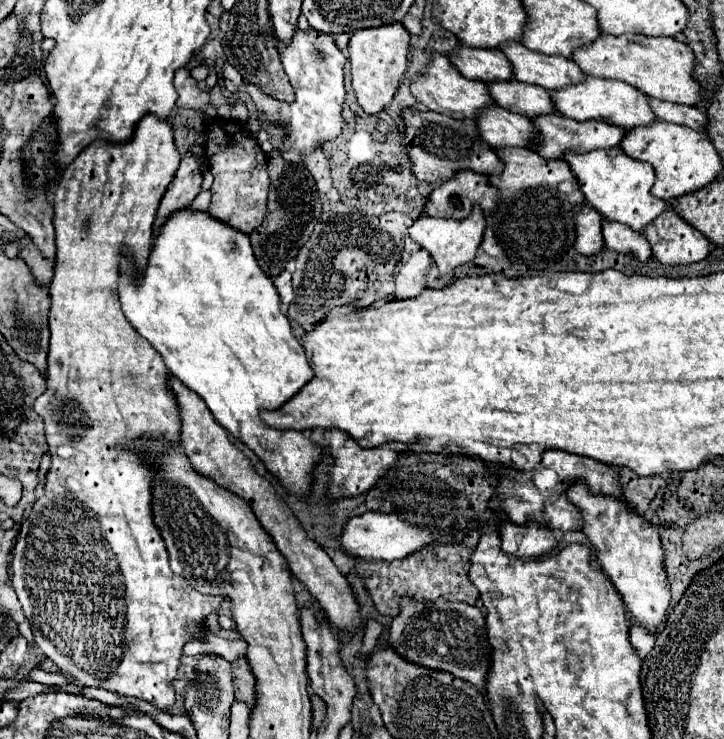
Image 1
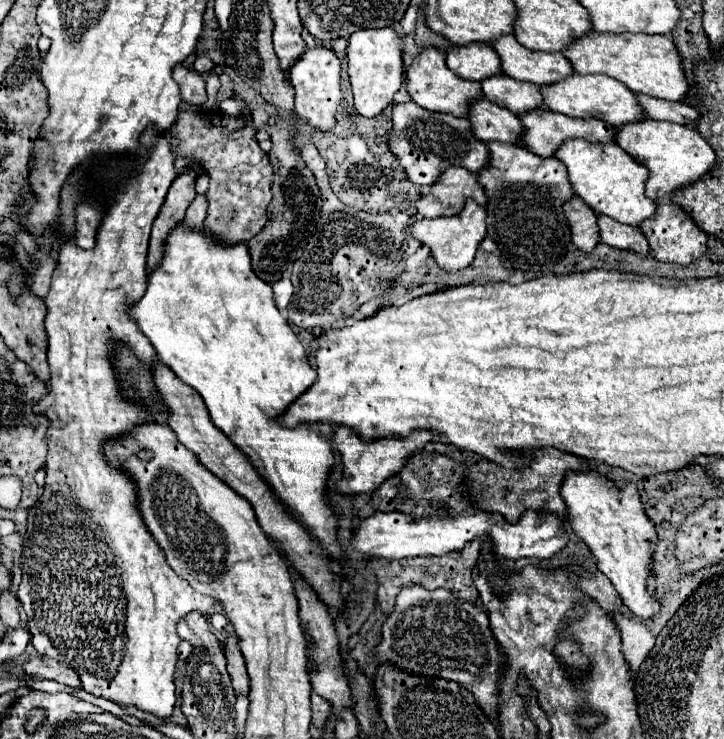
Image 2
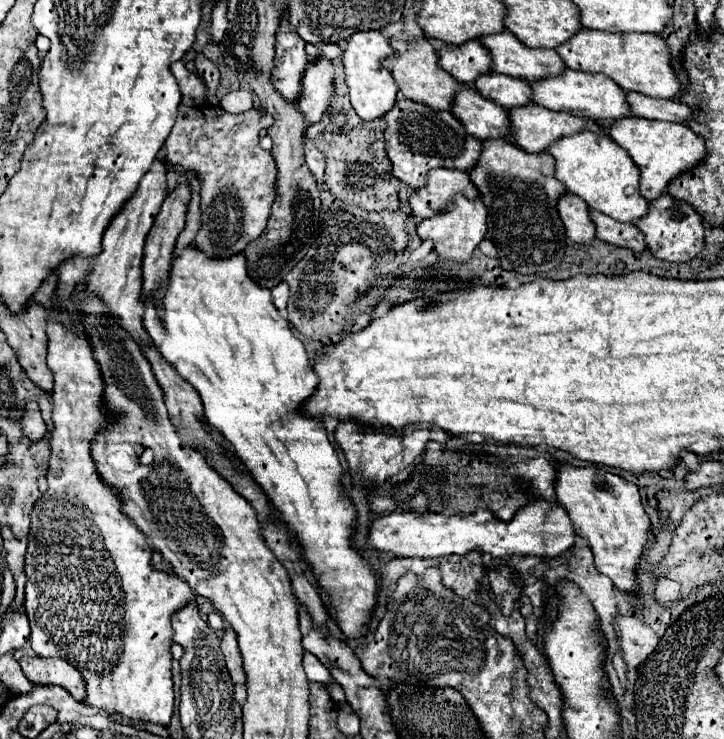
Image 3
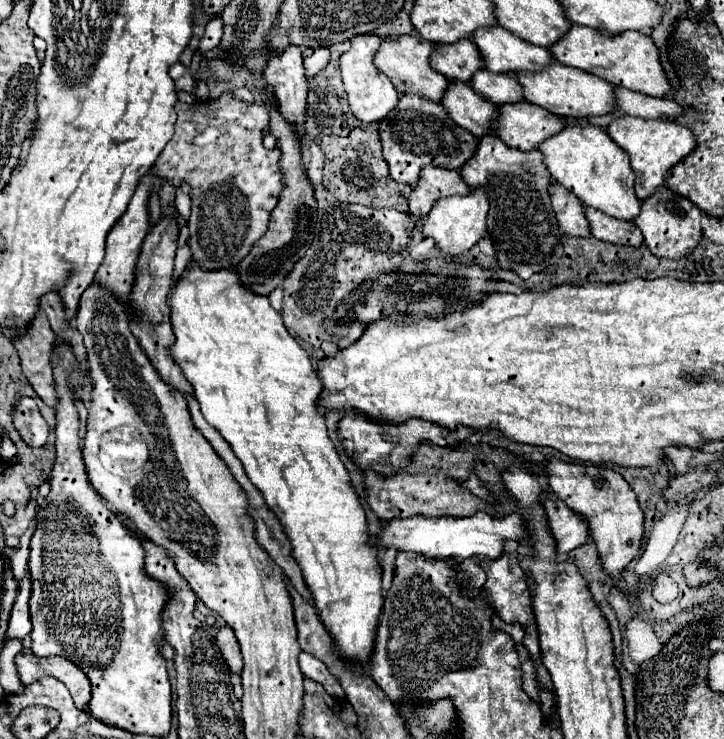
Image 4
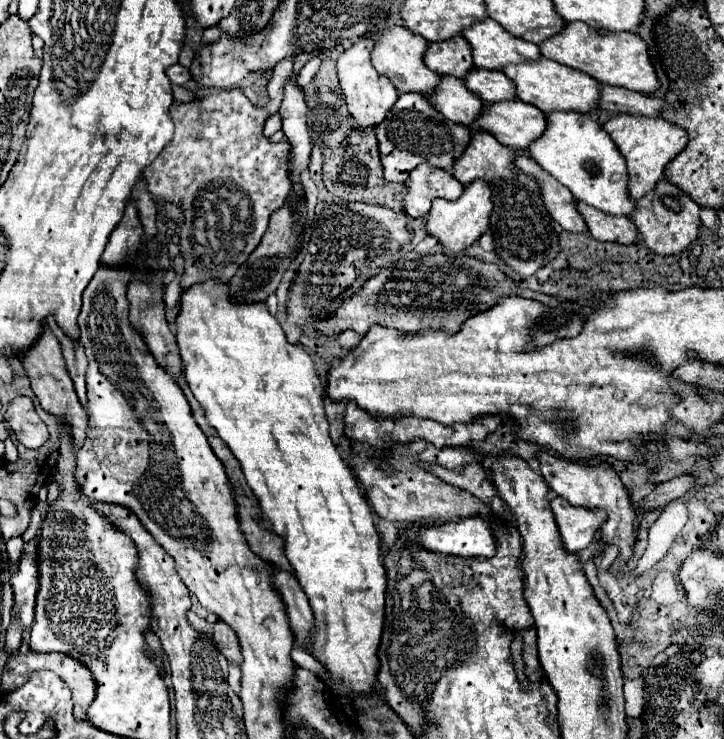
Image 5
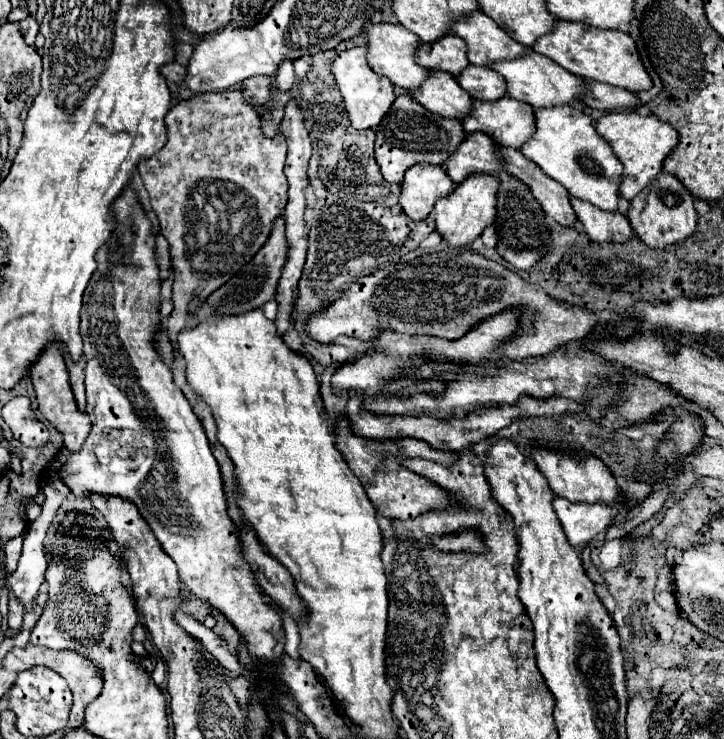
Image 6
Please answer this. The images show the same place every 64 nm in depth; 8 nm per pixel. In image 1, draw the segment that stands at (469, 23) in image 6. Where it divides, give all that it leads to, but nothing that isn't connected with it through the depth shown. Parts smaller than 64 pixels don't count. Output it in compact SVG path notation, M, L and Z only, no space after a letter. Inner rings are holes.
M520 42L504 44L500 50L506 52L508 60L512 62L514 76L518 82L536 84L554 92L558 88L578 84L586 78L586 74L576 66L572 58L564 58L564 56L554 58L554 56L538 54L524 48Z

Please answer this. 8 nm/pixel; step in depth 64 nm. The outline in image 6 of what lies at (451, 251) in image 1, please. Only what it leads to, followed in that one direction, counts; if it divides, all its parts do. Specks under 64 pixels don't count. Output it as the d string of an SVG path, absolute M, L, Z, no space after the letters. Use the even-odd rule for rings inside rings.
M472 174L468 180L456 186L456 192L448 198L440 198L434 204L434 220L436 220L436 232L442 236L442 240L450 248L462 248L472 244L486 226L492 224L496 214L496 188L492 176L488 174Z

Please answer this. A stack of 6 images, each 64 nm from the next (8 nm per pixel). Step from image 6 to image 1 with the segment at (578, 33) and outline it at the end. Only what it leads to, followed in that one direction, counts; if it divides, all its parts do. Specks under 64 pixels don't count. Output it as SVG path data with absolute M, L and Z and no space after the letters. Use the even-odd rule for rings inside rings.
M604 34L588 48L578 48L572 60L588 76L622 80L644 94L676 104L696 106L704 98L704 88L694 78L696 56L692 48L676 38L646 38L644 35L625 34L612 36Z

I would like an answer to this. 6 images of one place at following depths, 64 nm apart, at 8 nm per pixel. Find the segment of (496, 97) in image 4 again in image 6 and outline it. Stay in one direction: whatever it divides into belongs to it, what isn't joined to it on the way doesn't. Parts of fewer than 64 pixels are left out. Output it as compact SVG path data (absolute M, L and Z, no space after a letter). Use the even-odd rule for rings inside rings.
M468 66L462 76L458 78L458 84L474 96L474 100L482 102L494 102L506 96L506 80L492 68L482 66Z

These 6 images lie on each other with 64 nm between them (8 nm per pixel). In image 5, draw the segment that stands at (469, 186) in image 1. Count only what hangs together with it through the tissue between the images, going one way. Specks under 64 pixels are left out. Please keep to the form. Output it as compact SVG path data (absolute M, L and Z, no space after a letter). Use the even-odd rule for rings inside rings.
M430 164L416 166L406 186L408 194L404 198L404 206L406 214L412 218L426 216L434 198L456 200L464 192L464 184L460 184L450 172L434 168Z

